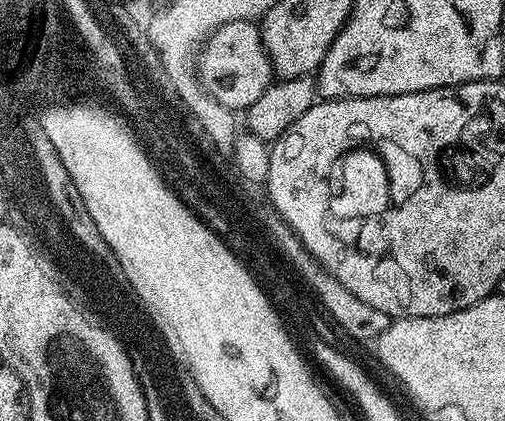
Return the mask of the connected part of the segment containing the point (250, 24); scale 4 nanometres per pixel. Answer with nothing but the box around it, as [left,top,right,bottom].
[196,21,275,111]

